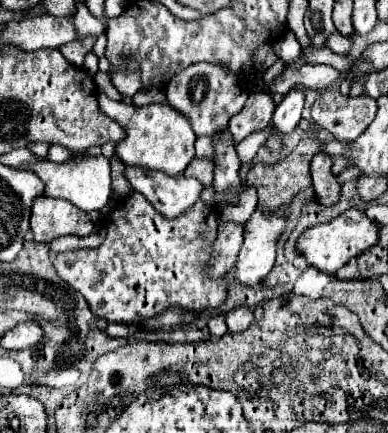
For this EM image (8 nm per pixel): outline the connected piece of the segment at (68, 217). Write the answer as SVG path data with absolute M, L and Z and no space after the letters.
M38 196L30 210L30 232L36 242L52 242L64 234L88 236L94 222L88 214L68 200Z

